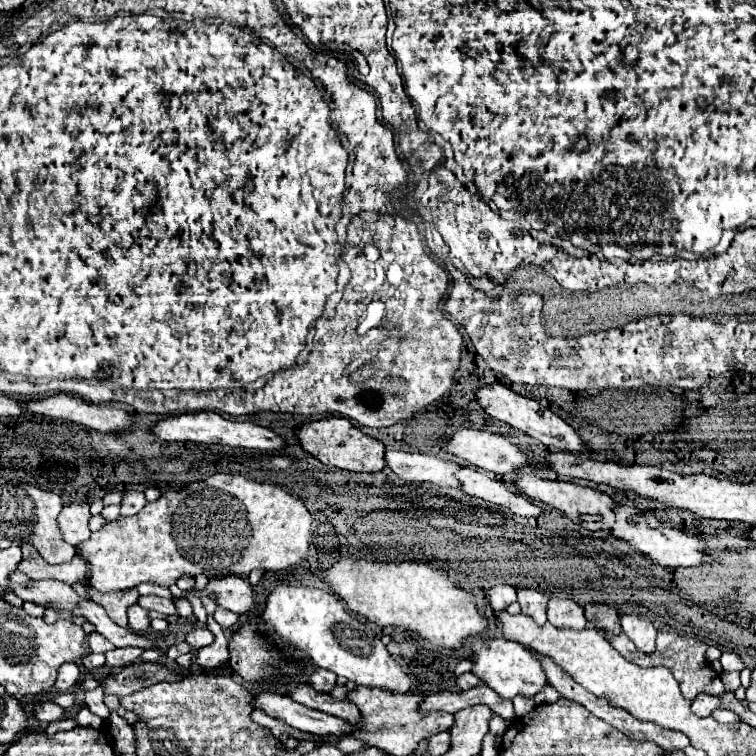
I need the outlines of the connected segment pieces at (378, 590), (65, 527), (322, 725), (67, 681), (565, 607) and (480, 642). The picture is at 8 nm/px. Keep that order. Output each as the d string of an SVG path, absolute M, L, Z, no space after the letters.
M344 558L320 576L352 612L366 616L380 626L402 626L406 630L414 630L446 650L458 650L464 638L478 636L486 628L486 620L476 610L474 596L456 588L444 574L428 564L376 564L368 560Z
M68 504L62 508L62 512L58 516L58 526L60 526L62 536L72 546L76 546L90 538L88 520L90 520L88 504Z
M254 692L254 708L262 710L264 714L284 720L292 728L298 728L302 732L312 732L312 734L348 734L352 726L344 722L342 718L330 716L320 710L312 710L308 706L300 706L292 702L288 696L274 694L274 692Z
M62 664L60 670L58 670L58 678L56 678L56 688L60 692L66 692L70 690L76 682L80 680L80 668L76 664Z
M550 598L548 600L548 622L556 628L586 628L588 620L584 616L584 608L576 604L572 598Z
M470 638L470 644L472 644L472 658L470 658L472 674L476 674L488 688L492 688L502 698L514 698L516 694L534 696L546 686L540 662L522 644L504 638L494 638L494 640Z

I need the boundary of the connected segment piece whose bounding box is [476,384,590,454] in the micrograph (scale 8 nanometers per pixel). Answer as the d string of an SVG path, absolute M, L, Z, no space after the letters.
M490 384L490 386L484 386L476 392L478 396L478 402L480 406L492 416L492 418L498 418L506 424L510 424L512 428L518 428L522 432L526 432L528 436L540 440L550 452L572 452L572 454L584 454L588 452L590 448L582 442L582 436L570 426L566 424L560 416L556 416L550 408L544 408L540 406L536 400L532 398L526 398L526 396L520 396L516 394L514 390L510 390L508 386L504 384Z

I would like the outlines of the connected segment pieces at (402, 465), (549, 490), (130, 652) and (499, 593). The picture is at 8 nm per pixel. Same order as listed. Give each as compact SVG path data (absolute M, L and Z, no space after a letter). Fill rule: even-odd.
M386 450L388 468L398 474L406 482L432 482L436 486L452 486L460 488L460 480L454 476L460 468L454 462L440 460L436 456L420 454L420 452L398 452Z
M518 474L512 478L518 486L518 490L522 494L526 494L528 498L536 500L536 502L544 502L548 506L558 508L560 512L564 512L572 522L588 528L588 530L610 530L614 524L614 508L618 506L616 500L612 500L608 494L588 488L588 486L578 486L574 482L560 482L560 480L542 480L536 478L532 474ZM592 516L600 516L600 520L588 520Z
M114 648L114 650L108 650L104 656L106 656L106 666L122 668L132 664L140 654L142 654L140 648Z
M502 584L502 586L494 586L488 590L488 600L494 612L502 612L508 604L516 602L516 588Z

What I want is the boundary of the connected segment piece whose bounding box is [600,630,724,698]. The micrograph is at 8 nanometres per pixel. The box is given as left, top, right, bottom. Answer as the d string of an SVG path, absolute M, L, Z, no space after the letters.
M600 630L600 634L604 634L604 638L616 648L616 650L622 650L622 654L628 658L628 660L634 660L636 664L640 666L666 666L672 670L674 678L680 682L680 688L682 688L682 694L686 698L696 698L700 692L704 694L712 694L712 696L722 696L724 694L724 684L720 680L720 676L712 670L712 666L708 664L706 660L706 650L708 650L708 644L704 644L702 640L698 638L686 638L686 636L680 636L676 632L668 632L668 630L658 630L658 644L656 644L656 652L654 654L644 654L640 652L632 640L626 638L626 634L618 634L618 636L612 636L610 632L606 630Z

